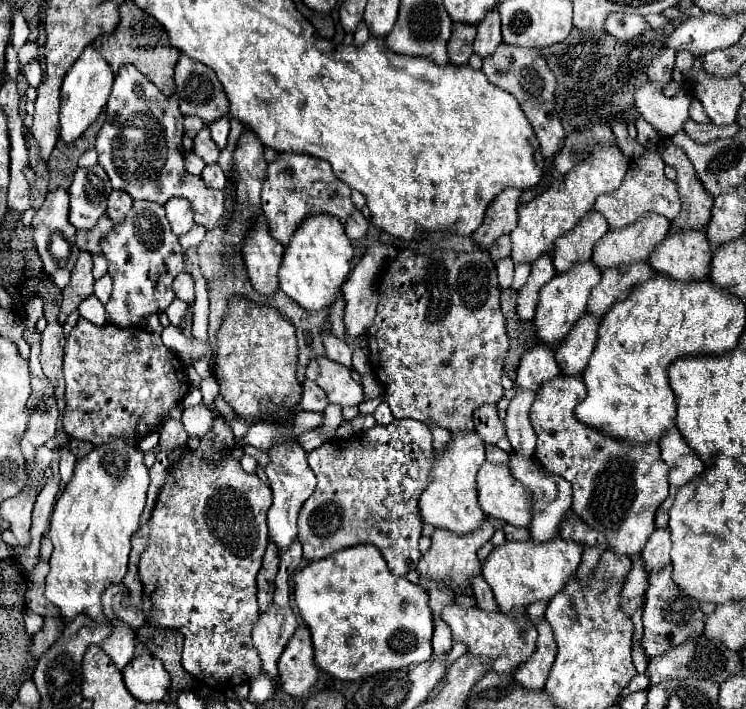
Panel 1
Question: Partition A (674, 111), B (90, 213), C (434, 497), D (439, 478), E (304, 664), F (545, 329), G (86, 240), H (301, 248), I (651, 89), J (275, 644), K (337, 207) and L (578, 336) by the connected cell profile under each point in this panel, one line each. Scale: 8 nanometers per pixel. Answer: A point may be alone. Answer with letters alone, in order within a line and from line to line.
A I
B
C D
E
F
G
H
J
K
L

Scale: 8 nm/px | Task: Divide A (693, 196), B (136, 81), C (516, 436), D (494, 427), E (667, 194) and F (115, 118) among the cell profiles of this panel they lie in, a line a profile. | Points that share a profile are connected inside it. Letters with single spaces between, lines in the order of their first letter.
A
B F
C
D
E

